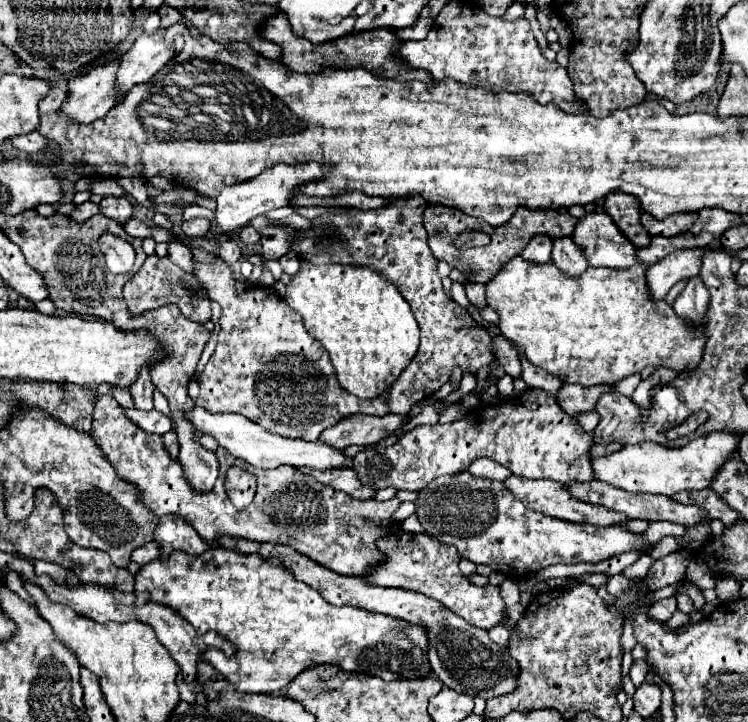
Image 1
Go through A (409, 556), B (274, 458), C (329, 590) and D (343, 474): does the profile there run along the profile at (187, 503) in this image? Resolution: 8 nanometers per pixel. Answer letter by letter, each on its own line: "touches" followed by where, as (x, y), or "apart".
A: touches (381, 552)
B: touches (269, 468)
C: touches (311, 559)
D: touches (346, 493)

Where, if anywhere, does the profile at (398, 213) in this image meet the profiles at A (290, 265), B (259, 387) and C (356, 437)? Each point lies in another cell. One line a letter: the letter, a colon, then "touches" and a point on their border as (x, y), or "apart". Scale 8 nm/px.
A: touches (296, 255)
B: touches (386, 401)
C: touches (399, 413)

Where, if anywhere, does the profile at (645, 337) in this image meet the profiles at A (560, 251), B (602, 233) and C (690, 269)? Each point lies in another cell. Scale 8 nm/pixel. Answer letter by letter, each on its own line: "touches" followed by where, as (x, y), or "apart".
A: touches (564, 272)
B: touches (613, 267)
C: touches (649, 289)

